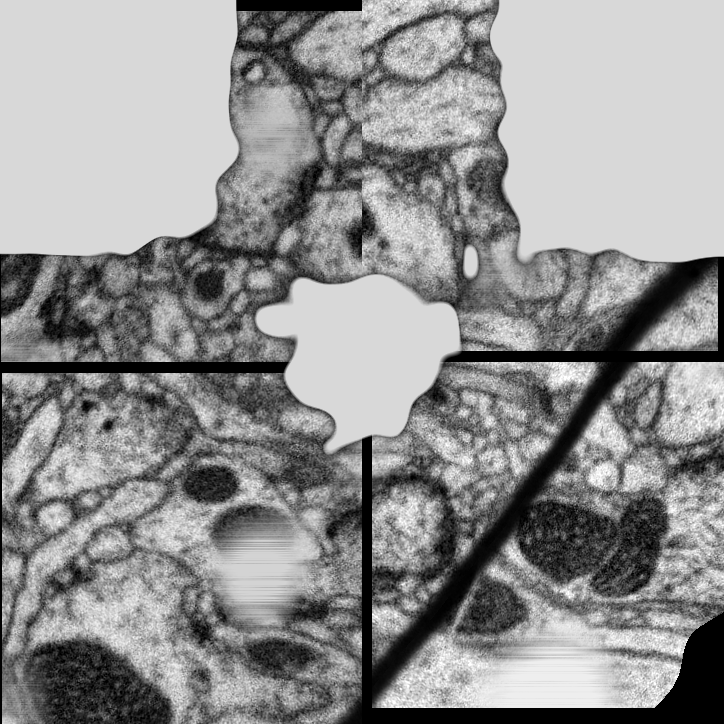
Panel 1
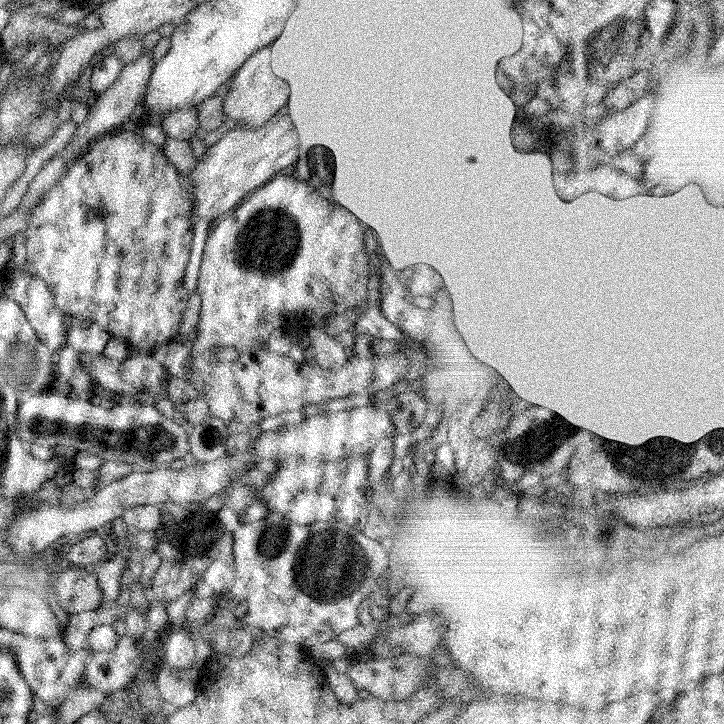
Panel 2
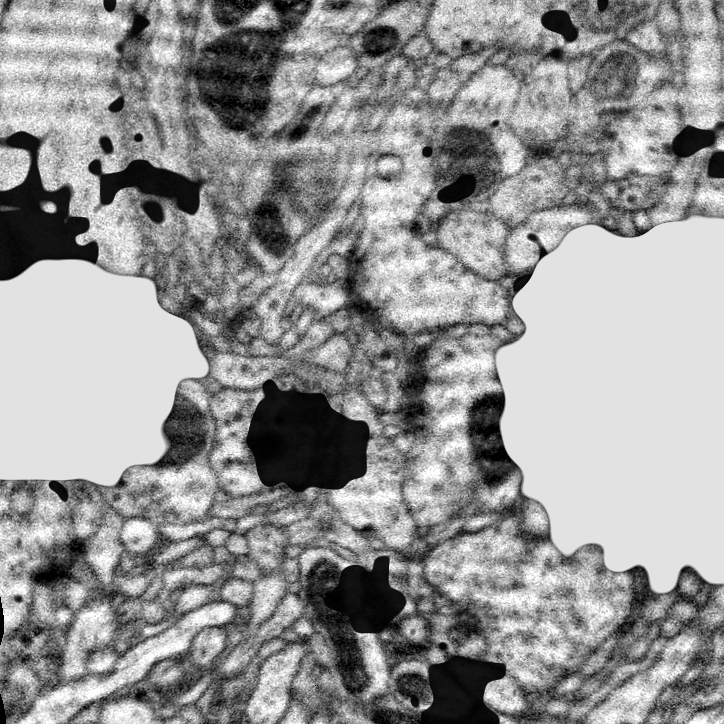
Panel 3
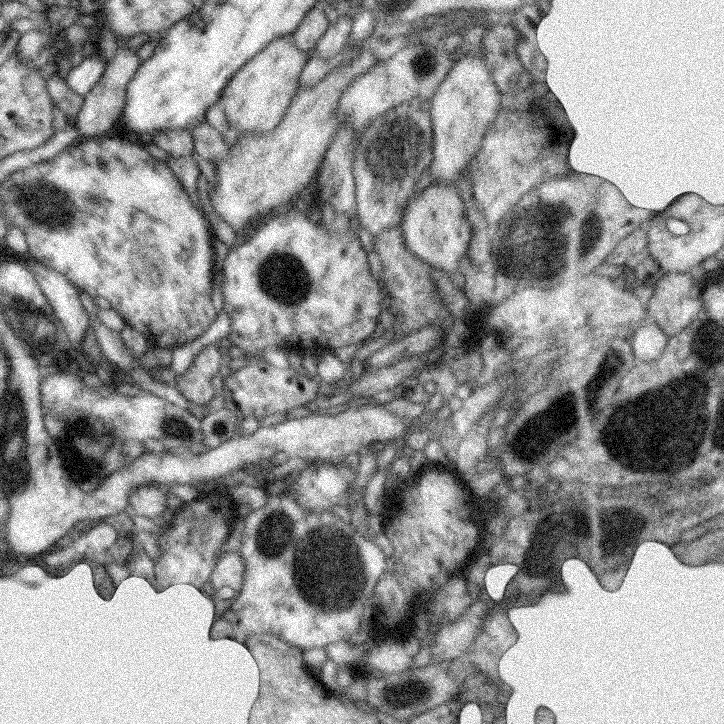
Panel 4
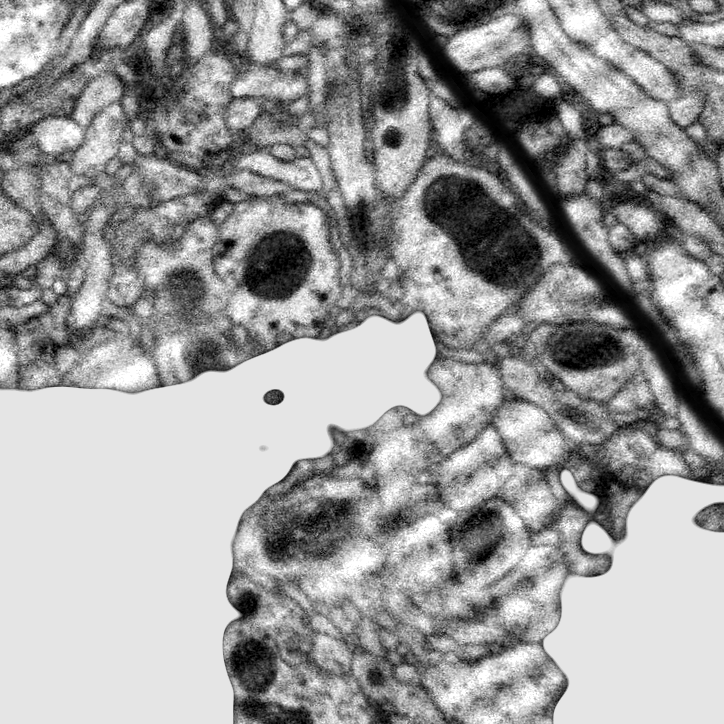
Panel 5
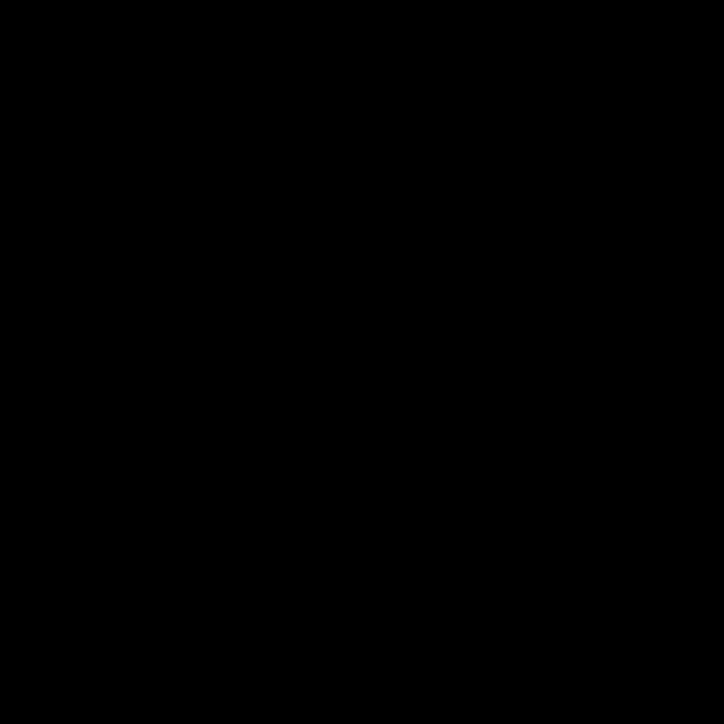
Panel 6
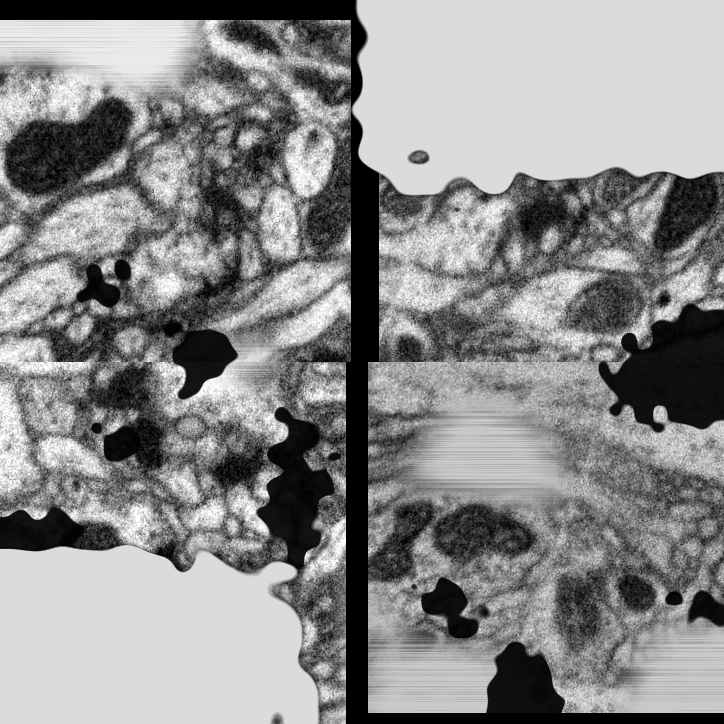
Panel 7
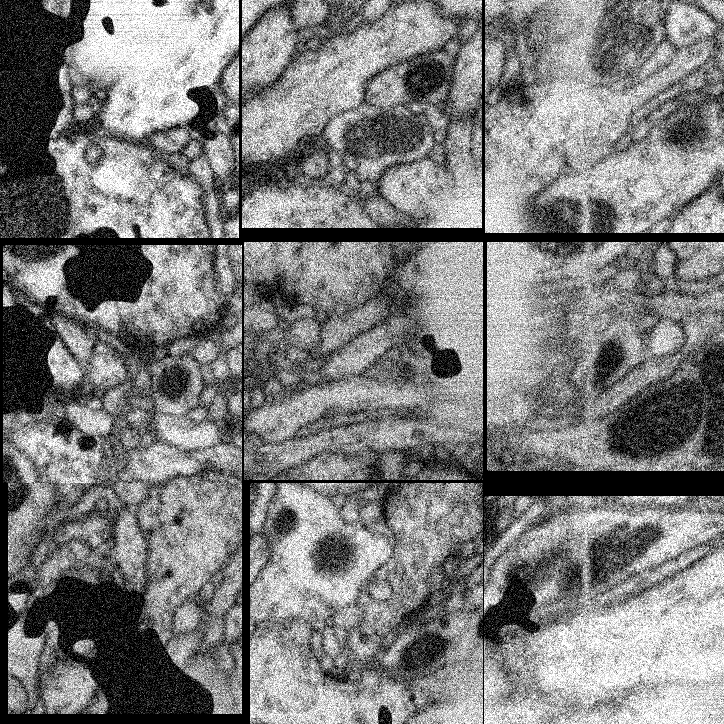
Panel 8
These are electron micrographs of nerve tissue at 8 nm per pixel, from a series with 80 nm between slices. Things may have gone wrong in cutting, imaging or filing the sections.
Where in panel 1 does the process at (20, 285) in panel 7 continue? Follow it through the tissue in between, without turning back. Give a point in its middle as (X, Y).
(418, 53)

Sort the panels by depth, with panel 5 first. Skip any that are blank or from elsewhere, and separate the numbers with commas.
5, 7, 3, 2, 4, 1, 8

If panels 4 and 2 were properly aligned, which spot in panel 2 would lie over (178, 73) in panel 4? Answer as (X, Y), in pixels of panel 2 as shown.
(193, 58)

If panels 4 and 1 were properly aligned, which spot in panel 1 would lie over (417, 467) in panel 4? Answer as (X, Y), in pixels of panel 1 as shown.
(412, 475)

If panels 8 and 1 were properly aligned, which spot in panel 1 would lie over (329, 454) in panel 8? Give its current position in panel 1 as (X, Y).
(310, 457)

